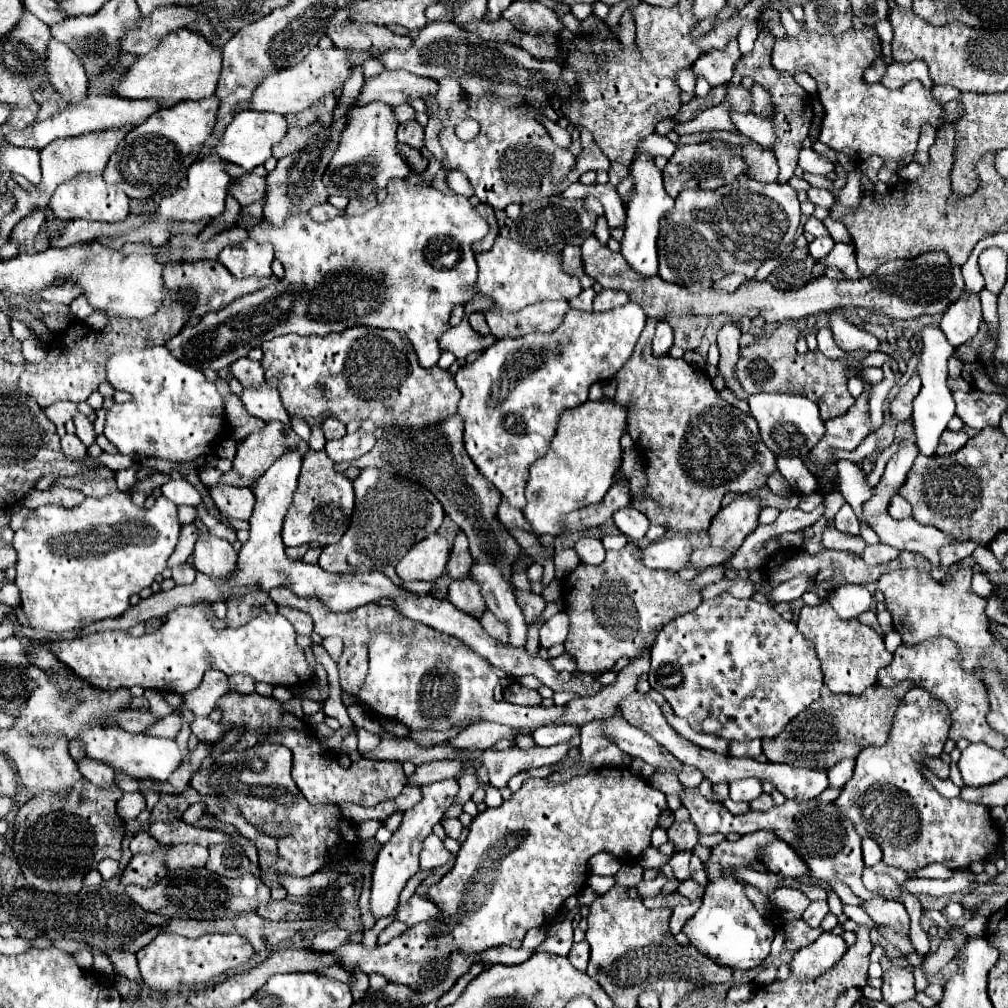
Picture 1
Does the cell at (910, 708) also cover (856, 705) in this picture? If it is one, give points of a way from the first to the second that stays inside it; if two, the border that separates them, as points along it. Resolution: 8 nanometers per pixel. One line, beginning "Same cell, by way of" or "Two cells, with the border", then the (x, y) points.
Two cells, with the border (855, 759), (857, 759), (861, 750), (885, 744), (888, 740), (889, 730), (897, 708), (901, 705), (901, 700), (907, 695), (909, 690), (916, 687)

